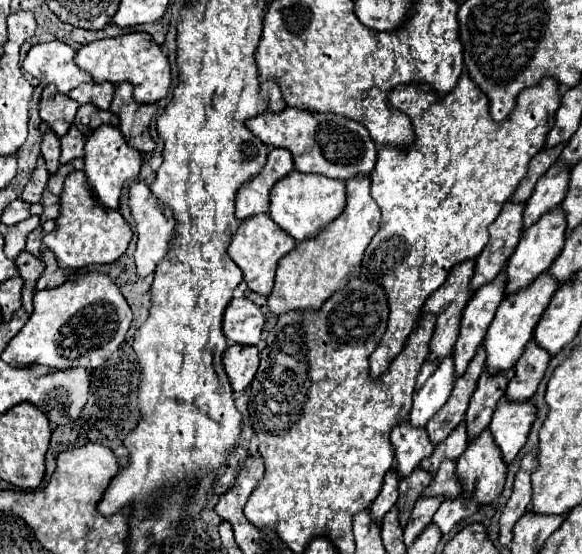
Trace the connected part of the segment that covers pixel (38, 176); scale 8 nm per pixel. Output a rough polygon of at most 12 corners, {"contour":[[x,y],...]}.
{"contour":[[43,157],[37,159],[33,177],[23,189],[21,199],[39,203],[47,187],[49,173]]}

